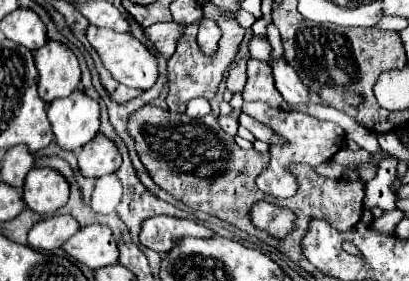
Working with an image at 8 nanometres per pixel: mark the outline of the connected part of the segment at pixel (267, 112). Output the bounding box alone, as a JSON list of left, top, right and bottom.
[243,102,345,198]

